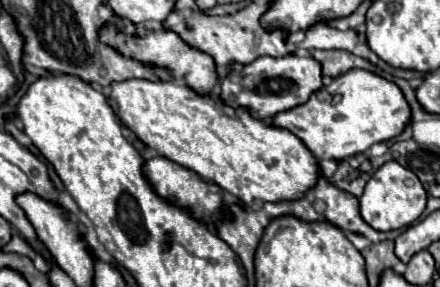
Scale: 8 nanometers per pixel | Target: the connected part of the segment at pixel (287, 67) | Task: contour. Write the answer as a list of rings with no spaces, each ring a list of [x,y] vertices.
[[[285,55],[285,57],[259,57],[253,63],[245,65],[243,71],[231,71],[223,81],[221,99],[229,107],[247,107],[259,119],[271,119],[281,111],[289,111],[299,103],[307,103],[307,99],[323,87],[321,81],[321,63],[313,57]]]

